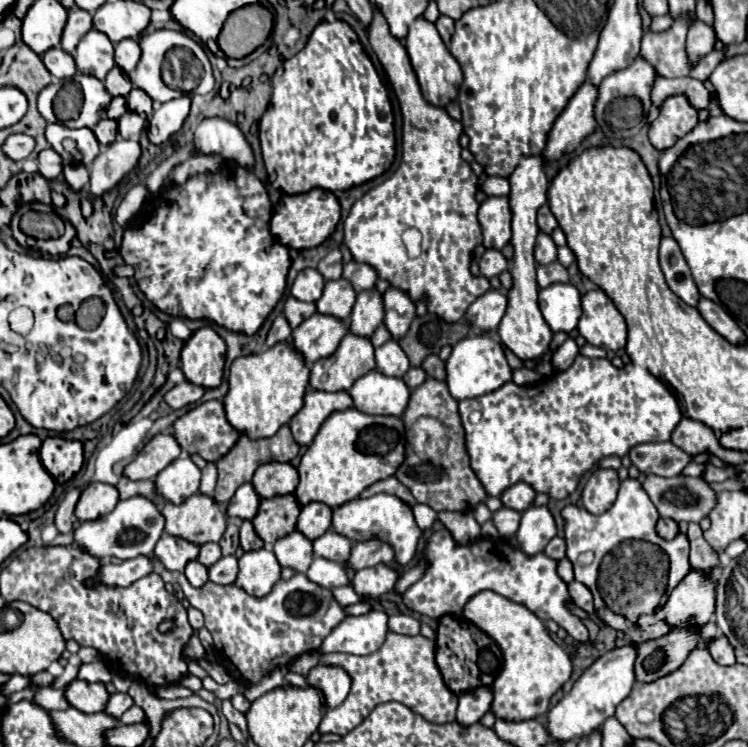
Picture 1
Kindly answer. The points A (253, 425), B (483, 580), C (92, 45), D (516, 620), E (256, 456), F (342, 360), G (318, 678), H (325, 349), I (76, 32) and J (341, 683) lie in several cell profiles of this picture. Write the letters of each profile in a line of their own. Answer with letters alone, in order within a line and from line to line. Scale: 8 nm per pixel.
A
B
C
D
E
F
G J
H
I

